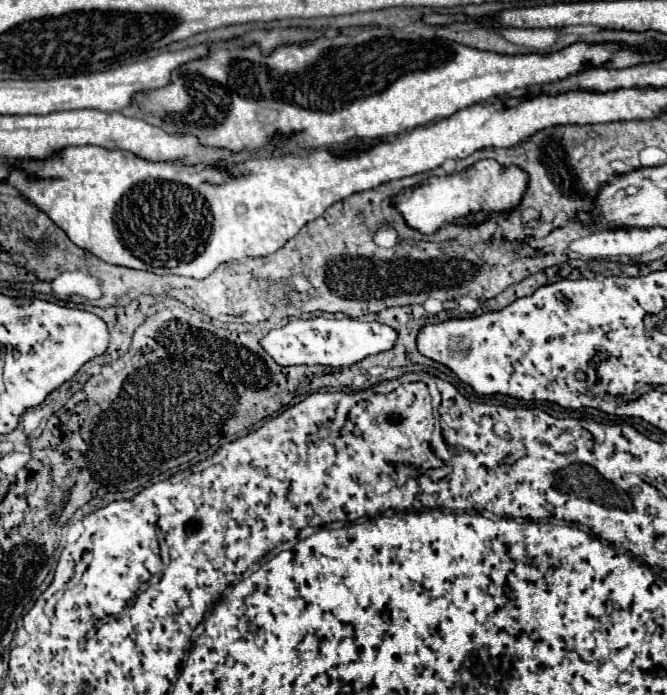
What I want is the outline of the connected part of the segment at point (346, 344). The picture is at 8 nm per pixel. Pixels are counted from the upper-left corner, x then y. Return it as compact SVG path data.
M299 318L287 322L283 328L269 330L261 338L263 350L279 364L279 366L295 366L295 364L325 364L325 366L351 366L361 362L367 356L391 350L397 342L397 330L379 322L361 322L353 318Z

